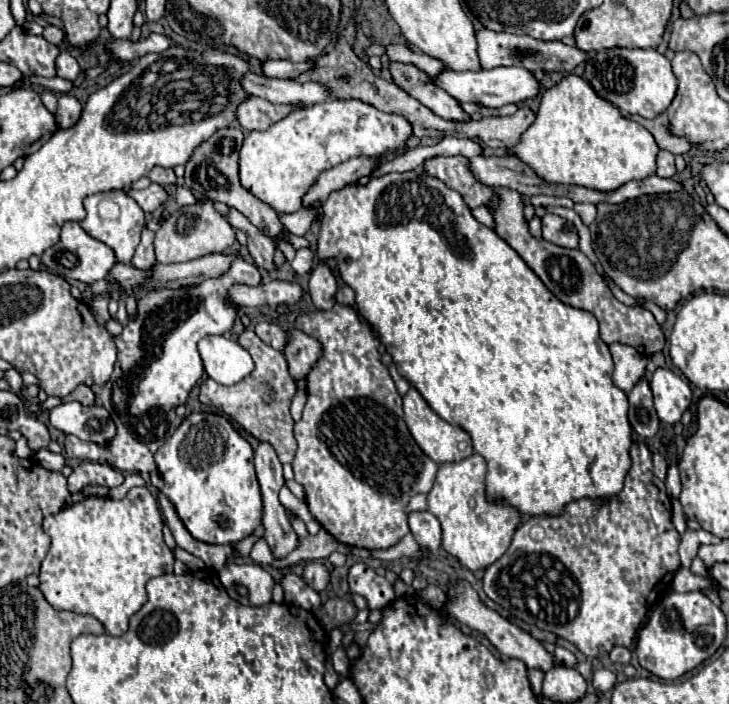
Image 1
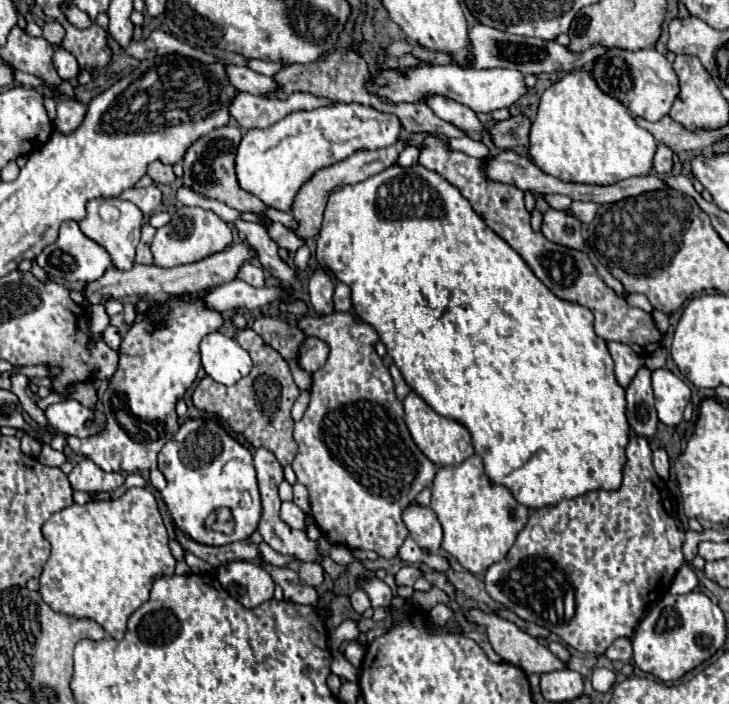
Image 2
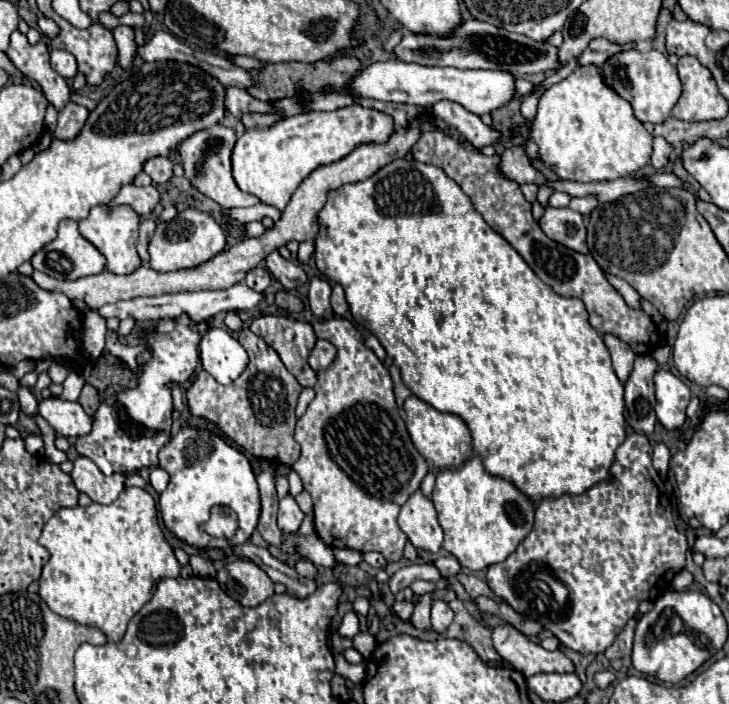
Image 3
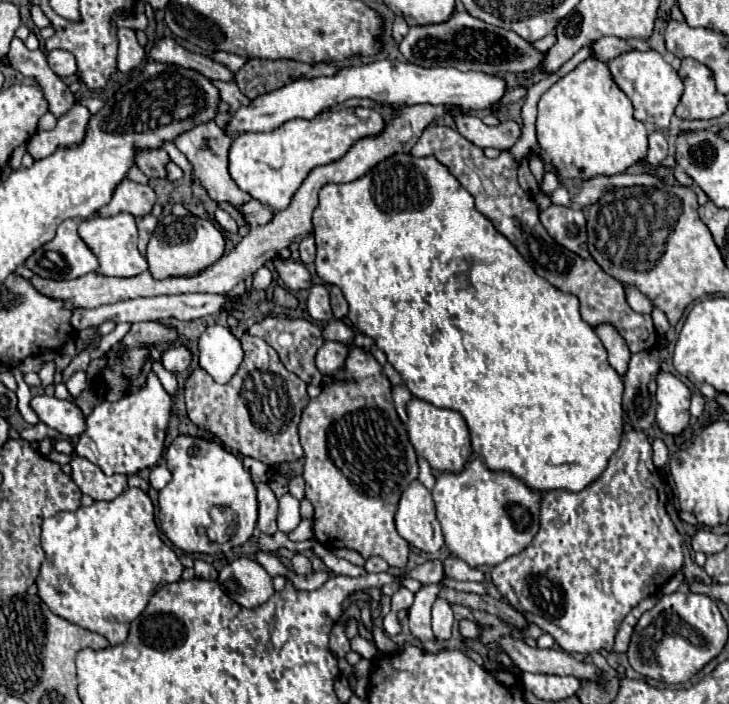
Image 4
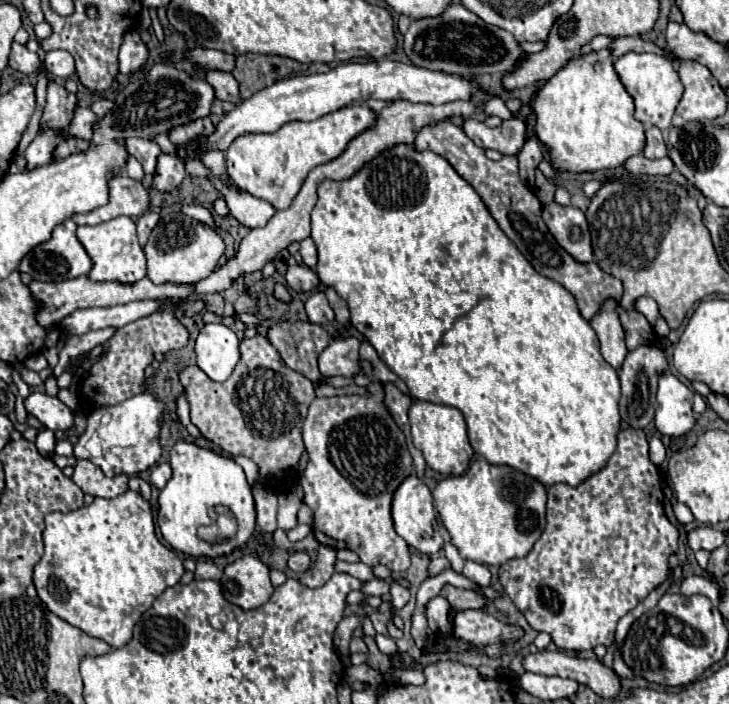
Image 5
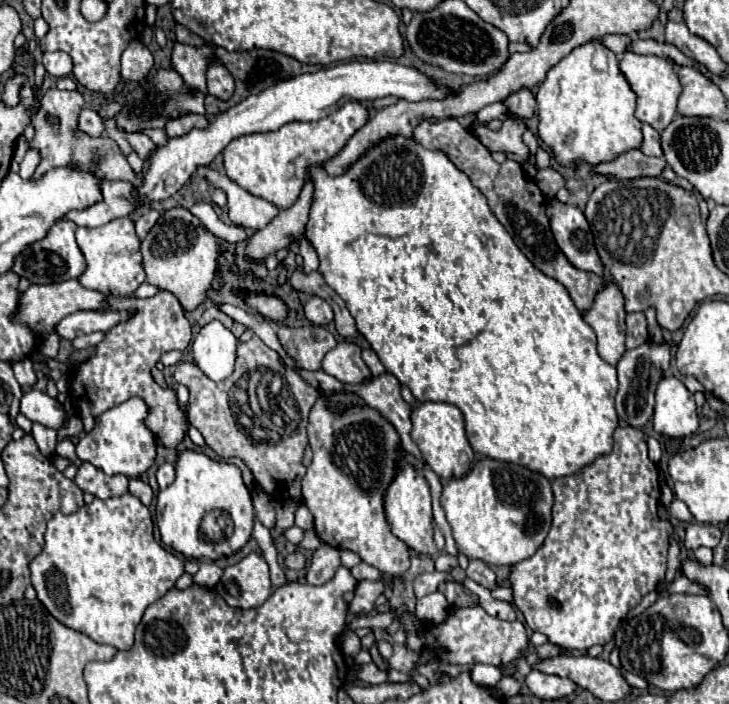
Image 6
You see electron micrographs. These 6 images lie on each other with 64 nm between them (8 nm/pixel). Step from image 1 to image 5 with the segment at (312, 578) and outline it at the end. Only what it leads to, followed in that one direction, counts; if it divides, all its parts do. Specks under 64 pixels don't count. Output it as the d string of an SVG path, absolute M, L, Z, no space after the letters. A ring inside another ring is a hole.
M294 552L290 558L288 558L288 568L302 574L306 572L310 566L310 556L306 552Z

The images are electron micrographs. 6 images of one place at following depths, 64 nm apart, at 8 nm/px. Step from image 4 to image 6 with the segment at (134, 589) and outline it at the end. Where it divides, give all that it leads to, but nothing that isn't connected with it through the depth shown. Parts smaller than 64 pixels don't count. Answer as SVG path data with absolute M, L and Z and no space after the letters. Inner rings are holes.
M130 492L124 496L100 500L94 498L74 514L54 514L46 528L44 550L30 562L32 586L46 610L64 626L78 630L98 644L110 644L128 650L134 644L134 632L150 602L160 600L184 574L184 562L154 542L150 510Z

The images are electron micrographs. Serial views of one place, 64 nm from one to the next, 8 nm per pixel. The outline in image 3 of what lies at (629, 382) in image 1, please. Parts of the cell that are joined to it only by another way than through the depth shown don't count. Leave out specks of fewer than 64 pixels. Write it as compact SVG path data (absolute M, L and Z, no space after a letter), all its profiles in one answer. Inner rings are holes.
M608 332L602 334L602 338L604 338L606 348L610 350L614 372L616 372L616 376L624 382L624 380L628 378L628 374L632 372L632 364L634 364L636 354L628 348L628 344L624 344L620 338L616 338L616 336L608 334Z

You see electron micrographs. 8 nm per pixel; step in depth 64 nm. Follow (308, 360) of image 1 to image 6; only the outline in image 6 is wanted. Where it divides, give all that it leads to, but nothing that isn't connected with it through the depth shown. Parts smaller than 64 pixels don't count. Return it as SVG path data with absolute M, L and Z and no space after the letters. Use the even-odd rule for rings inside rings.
M340 342L334 350L330 350L324 356L322 370L334 378L338 378L344 384L364 384L368 378L372 378L370 368L364 364L360 346L354 342Z

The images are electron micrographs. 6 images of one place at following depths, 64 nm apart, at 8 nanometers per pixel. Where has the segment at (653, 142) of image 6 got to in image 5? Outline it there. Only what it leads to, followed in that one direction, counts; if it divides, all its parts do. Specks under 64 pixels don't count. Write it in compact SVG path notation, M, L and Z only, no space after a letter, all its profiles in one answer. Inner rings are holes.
M648 126L646 128L646 146L644 146L646 158L664 158L666 156L666 142L658 128Z

